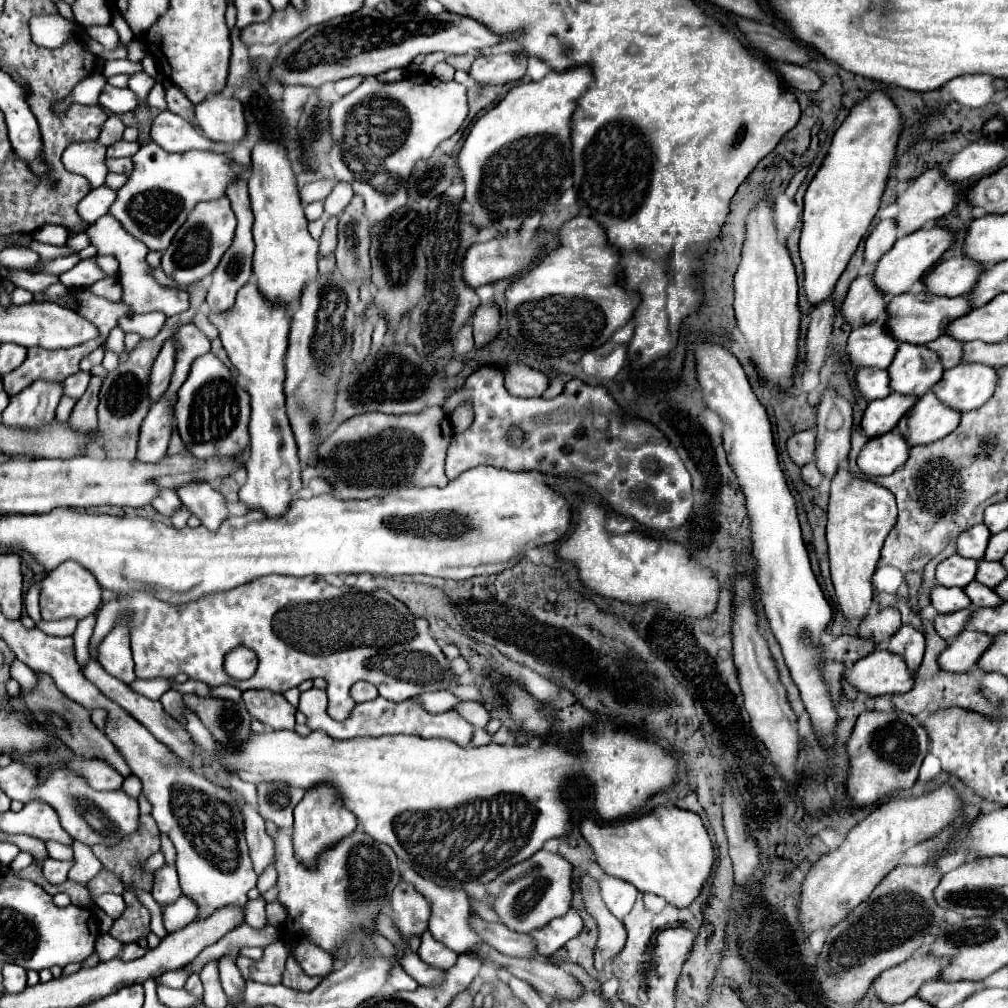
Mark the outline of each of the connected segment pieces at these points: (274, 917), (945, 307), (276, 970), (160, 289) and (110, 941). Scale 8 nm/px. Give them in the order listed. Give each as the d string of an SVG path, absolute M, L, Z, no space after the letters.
M271 902L267 904L267 922L271 926L281 926L285 922L287 914L285 914L285 908L279 904L279 902Z
M905 292L905 294L893 296L891 302L887 304L885 318L883 318L883 326L887 328L889 336L895 338L897 342L927 344L933 338L945 334L945 328L949 326L949 322L953 322L955 318L967 314L969 310L971 310L969 298L965 298L965 296L947 298L947 296L931 296L927 292L919 292L919 294Z
M277 940L265 948L265 954L261 960L255 962L251 958L239 956L237 966L245 980L255 980L255 982L263 982L263 984L279 984L289 952L291 952L289 946L281 940Z
M111 214L101 216L95 224L91 224L85 230L85 234L89 234L89 242L97 248L97 254L113 254L119 260L119 270L121 270L119 282L123 286L123 302L129 302L129 306L133 306L133 312L143 314L157 310L163 312L165 316L175 316L189 308L189 294L185 294L185 290L167 288L155 282L155 278L151 276L151 268L145 260L149 248L143 242L137 242L137 238L133 238L131 234L127 234Z
M101 934L97 938L97 944L95 944L95 952L99 956L101 962L107 962L107 960L113 960L119 956L119 952L123 950L123 942L119 942L117 938L109 936L109 934Z

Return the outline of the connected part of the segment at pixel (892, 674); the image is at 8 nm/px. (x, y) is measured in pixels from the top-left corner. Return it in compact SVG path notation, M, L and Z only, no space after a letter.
M873 650L865 658L845 668L843 678L869 698L881 694L901 694L913 686L913 674L905 670L905 660L889 650Z

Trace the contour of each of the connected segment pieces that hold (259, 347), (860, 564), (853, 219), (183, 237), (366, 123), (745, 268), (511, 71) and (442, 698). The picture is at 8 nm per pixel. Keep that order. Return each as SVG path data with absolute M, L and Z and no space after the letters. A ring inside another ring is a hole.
M253 278L239 290L237 302L223 314L209 316L217 326L223 348L229 354L231 364L241 376L249 380L247 392L251 396L251 422L249 422L249 458L245 462L247 482L239 490L239 498L249 508L259 508L267 516L283 516L293 494L301 488L301 464L297 458L297 446L289 420L285 414L283 396L283 358L289 336L289 310L269 306L261 292L255 288Z
M841 466L841 470L831 480L831 500L827 518L829 518L827 544L837 604L847 620L853 622L861 620L857 632L861 638L873 640L875 648L885 648L889 644L889 638L901 628L901 614L895 608L871 610L873 604L871 578L879 562L881 546L897 522L895 498L889 490L877 486L875 482L855 478L847 468Z
M873 92L857 104L833 136L831 148L805 192L801 260L805 266L805 296L811 308L827 300L865 236L887 184L901 132L901 114L883 92Z
M227 196L209 202L199 202L193 208L193 214L189 214L187 222L181 226L181 230L177 230L167 252L163 254L161 258L163 272L179 286L187 286L197 280L203 280L217 268L221 256L231 246L235 226L237 226L237 218L235 212L231 210L231 202Z
M409 74L409 76L405 76L403 80L397 80L397 82L381 82L381 80L377 80L377 76L365 76L363 82L361 82L353 92L345 94L341 100L337 100L337 102L329 108L329 130L331 130L331 138L333 138L333 144L331 144L331 150L329 150L331 168L333 168L337 180L349 180L351 186L355 188L355 192L357 192L359 196L363 196L363 200L365 200L365 216L369 218L369 224L375 224L375 222L379 222L379 220L385 220L385 218L389 218L389 214L393 214L393 210L405 206L405 202L407 202L407 188L405 188L403 180L407 180L407 178L411 176L411 172L413 172L413 168L415 168L415 164L417 164L419 160L429 160L431 154L435 152L435 148L437 148L443 140L451 138L451 136L461 128L465 116L467 116L467 86L465 86L465 84L457 84L457 82L441 82L441 80L435 78L433 74L425 74L425 76L423 76L423 74ZM371 180L385 180L385 184L379 186L379 188L375 188L375 186L371 184Z
M763 196L747 216L741 262L735 272L735 318L763 378L781 388L789 388L795 372L801 312L797 306L797 276L793 260L787 246L777 238L773 206L775 204Z
M497 54L497 56L479 56L475 58L469 78L477 86L503 86L523 78L527 68L527 58L523 54Z
M441 690L441 692L425 692L425 694L419 696L419 700L421 700L423 708L425 708L427 712L433 712L433 714L437 714L437 712L447 712L447 710L451 710L457 702L461 702L457 696L453 696L453 694L447 692L447 690Z

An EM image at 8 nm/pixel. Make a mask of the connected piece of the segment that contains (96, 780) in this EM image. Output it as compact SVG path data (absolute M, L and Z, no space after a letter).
M75 758L75 762L69 764L69 768L85 776L89 786L97 790L119 790L125 780L121 778L121 774L117 774L117 770L105 766L105 762L81 762L81 758Z

